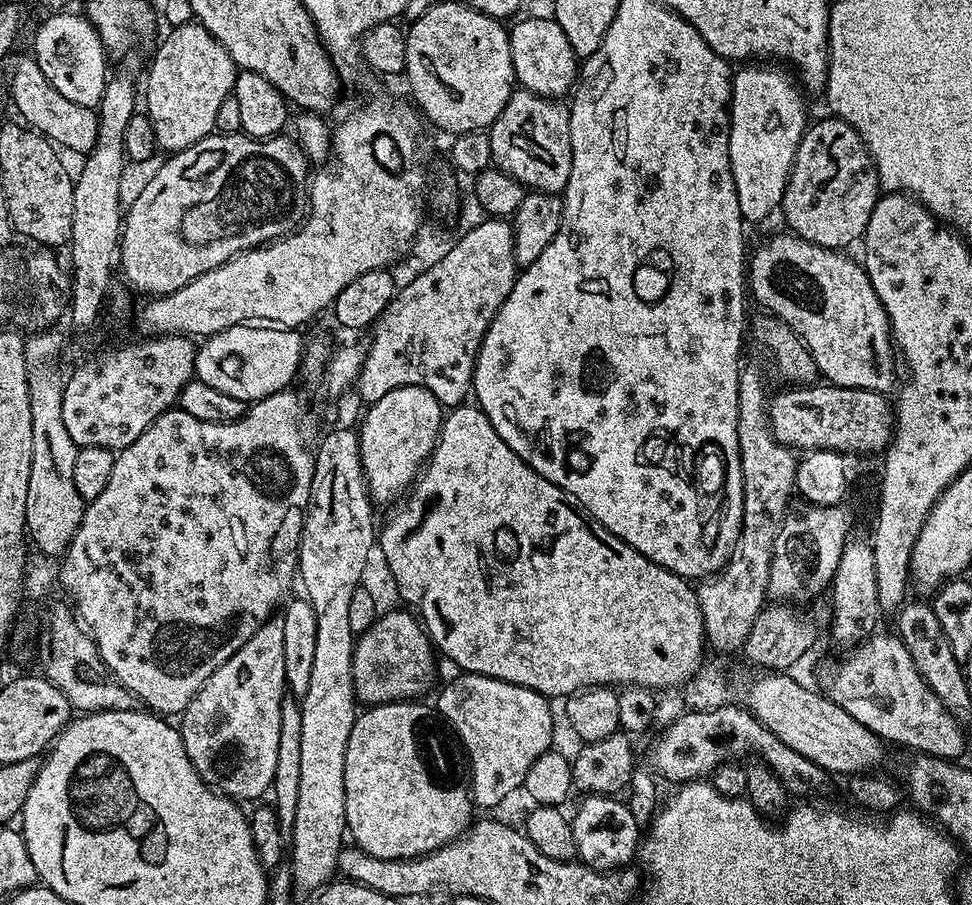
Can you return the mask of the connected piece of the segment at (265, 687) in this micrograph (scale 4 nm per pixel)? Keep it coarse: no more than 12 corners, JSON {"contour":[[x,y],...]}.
{"contour":[[282,619],[211,669],[178,721],[205,784],[262,795],[286,696]]}

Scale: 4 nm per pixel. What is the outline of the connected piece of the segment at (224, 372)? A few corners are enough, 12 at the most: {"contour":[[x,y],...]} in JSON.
{"contour":[[252,322],[196,349],[195,379],[245,402],[298,376],[301,333]]}

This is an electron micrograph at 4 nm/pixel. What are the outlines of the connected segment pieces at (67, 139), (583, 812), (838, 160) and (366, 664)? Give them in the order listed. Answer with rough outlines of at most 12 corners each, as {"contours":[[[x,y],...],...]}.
{"contours":[[[35,55],[13,62],[19,119],[79,154],[98,138],[97,113],[54,90]],[[588,794],[571,813],[593,870],[633,859],[642,832],[623,799]],[[827,118],[797,147],[782,211],[823,248],[863,237],[882,195],[860,135]],[[411,611],[355,637],[352,691],[375,706],[416,698],[434,648]]]}

